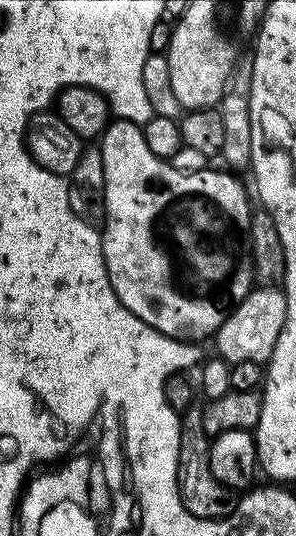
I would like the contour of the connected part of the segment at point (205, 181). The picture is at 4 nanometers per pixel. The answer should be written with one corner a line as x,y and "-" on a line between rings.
125,117
115,118
107,126
100,136
100,146
102,160
104,161
104,185
102,186
106,204
104,219
105,222
110,222
106,228
103,226
100,231
102,236
102,256
106,262
106,272
116,297
133,315
140,317
140,321
144,321
152,329
156,329
173,339
199,341
198,339
206,339
209,335
210,338
217,336
220,325
224,325
227,315
230,314
233,308
237,307
240,301
244,301
244,297
250,295
256,283
254,260
250,258
248,250
248,232
252,206
250,207
250,199
246,196
241,181
238,180
241,178
226,169
221,169
222,171
212,171
212,169
183,171
174,167
170,161
157,156
156,153
152,153
148,147
148,141
145,140
143,128
137,122

